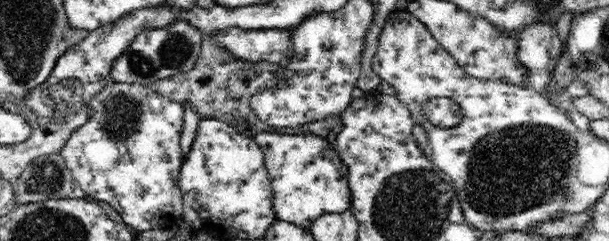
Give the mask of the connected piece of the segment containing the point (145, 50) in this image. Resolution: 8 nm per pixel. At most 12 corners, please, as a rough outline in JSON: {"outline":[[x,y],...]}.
{"outline":[[185,20],[143,29],[112,81],[149,86],[191,71],[205,32]]}

